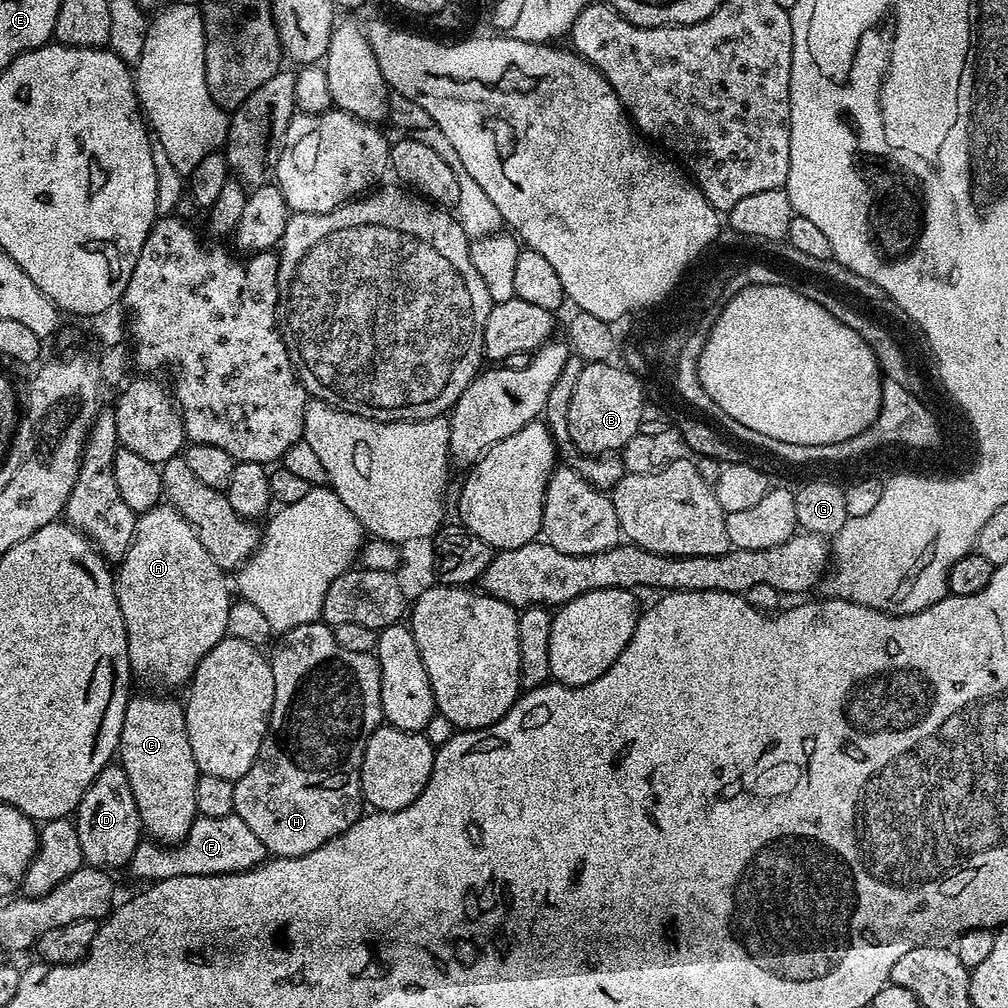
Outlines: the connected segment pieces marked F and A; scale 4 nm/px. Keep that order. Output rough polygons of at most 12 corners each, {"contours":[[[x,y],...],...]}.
{"contours":[[[235,812],[197,815],[186,838],[140,843],[136,880],[234,874],[269,859]],[[139,513],[114,572],[128,668],[164,690],[234,592],[183,514]]]}

